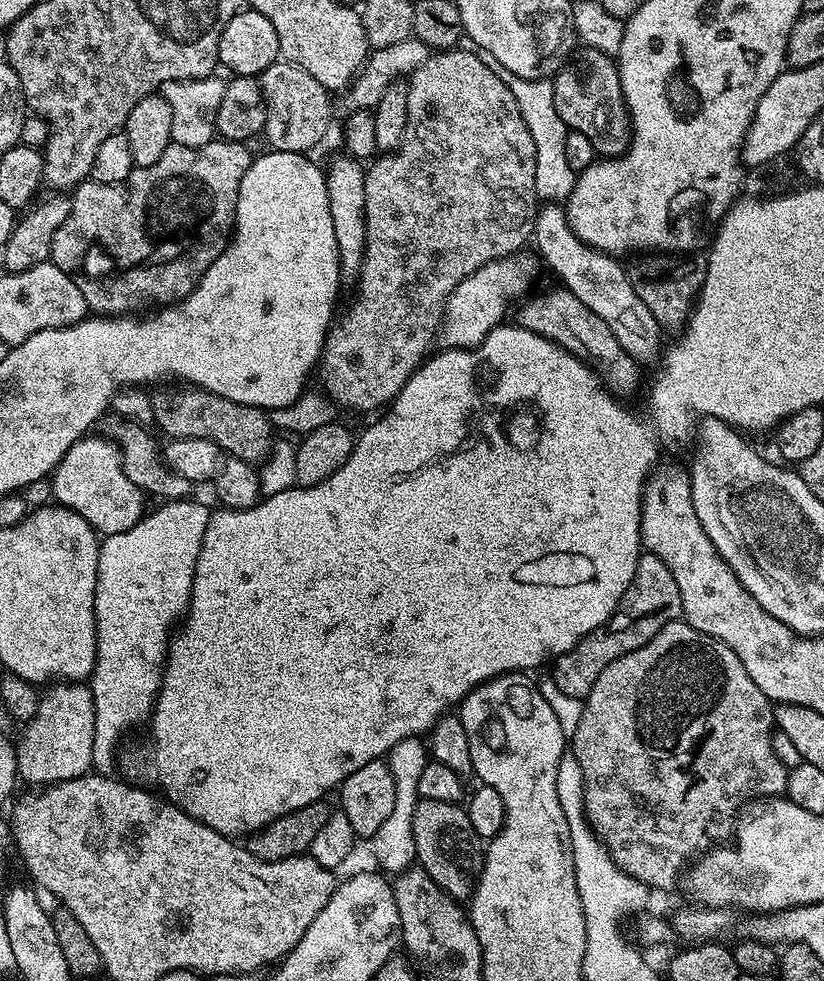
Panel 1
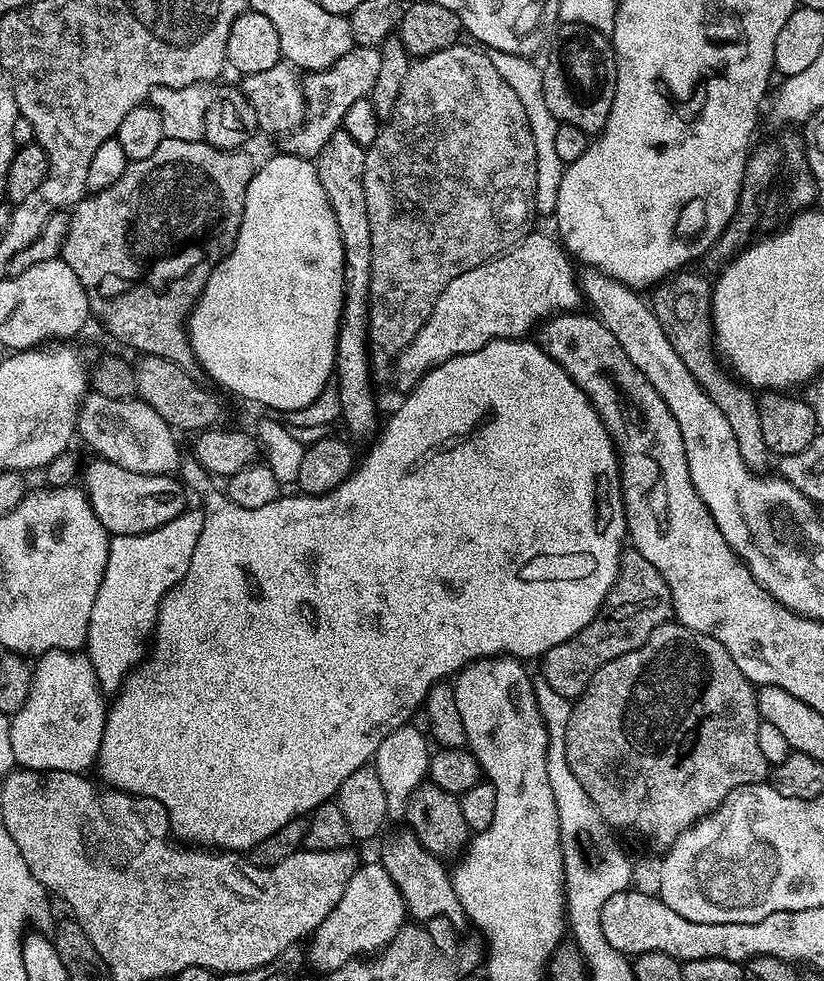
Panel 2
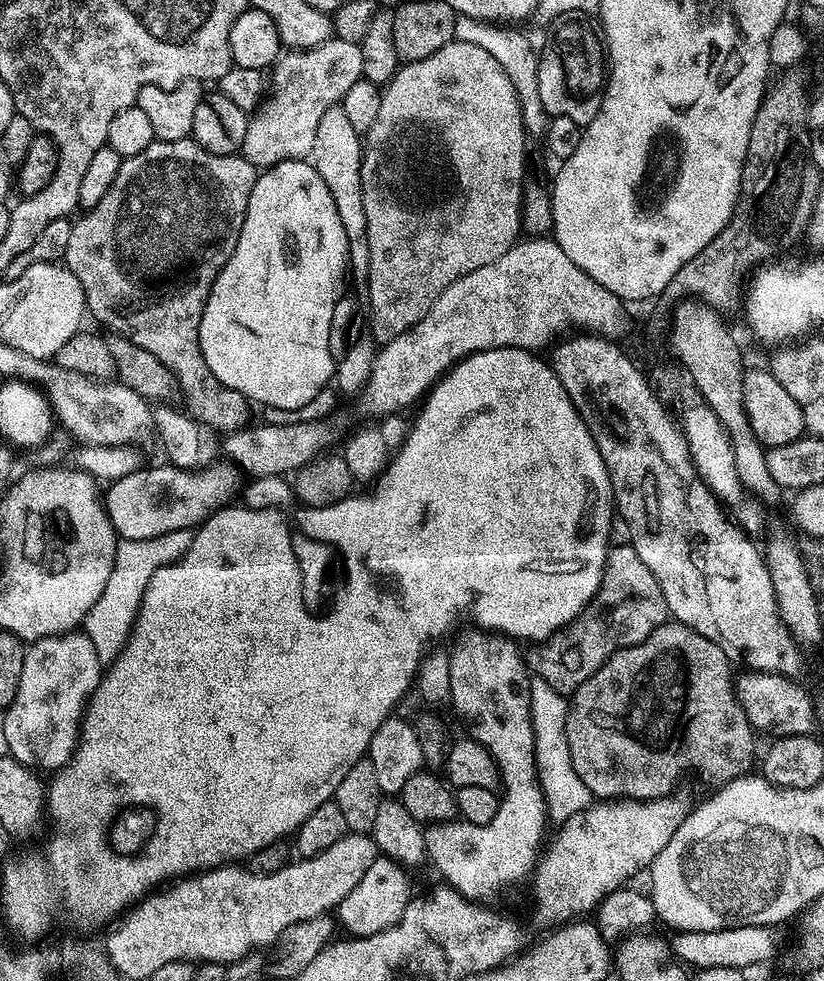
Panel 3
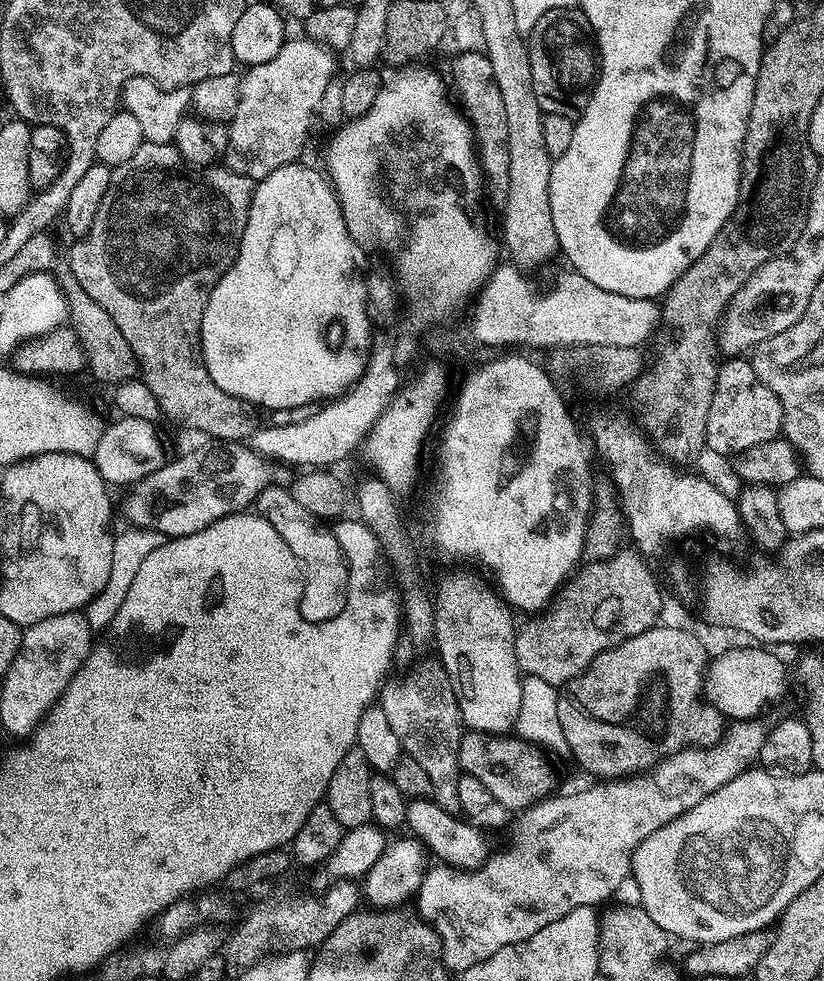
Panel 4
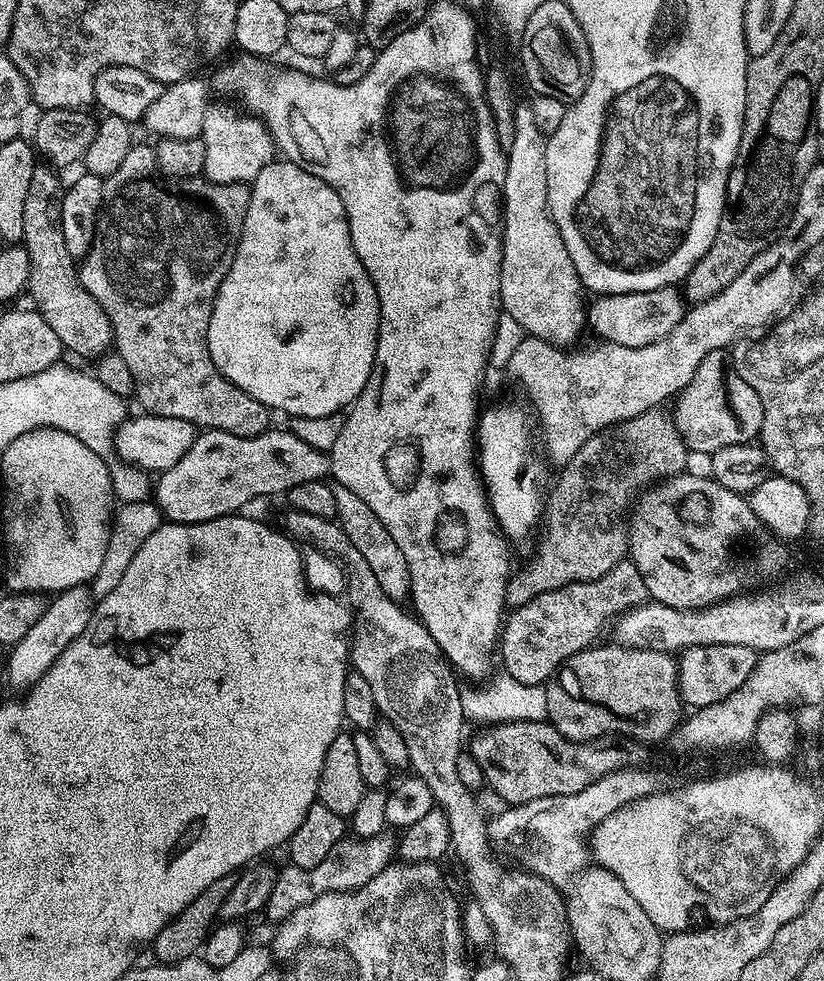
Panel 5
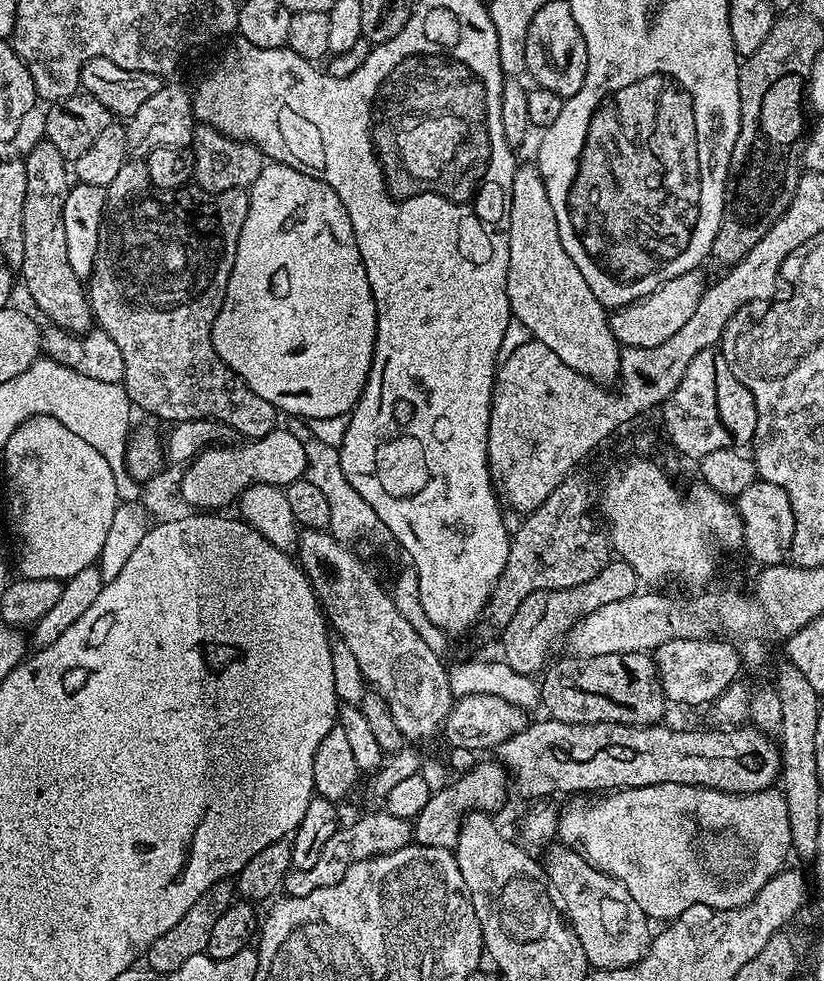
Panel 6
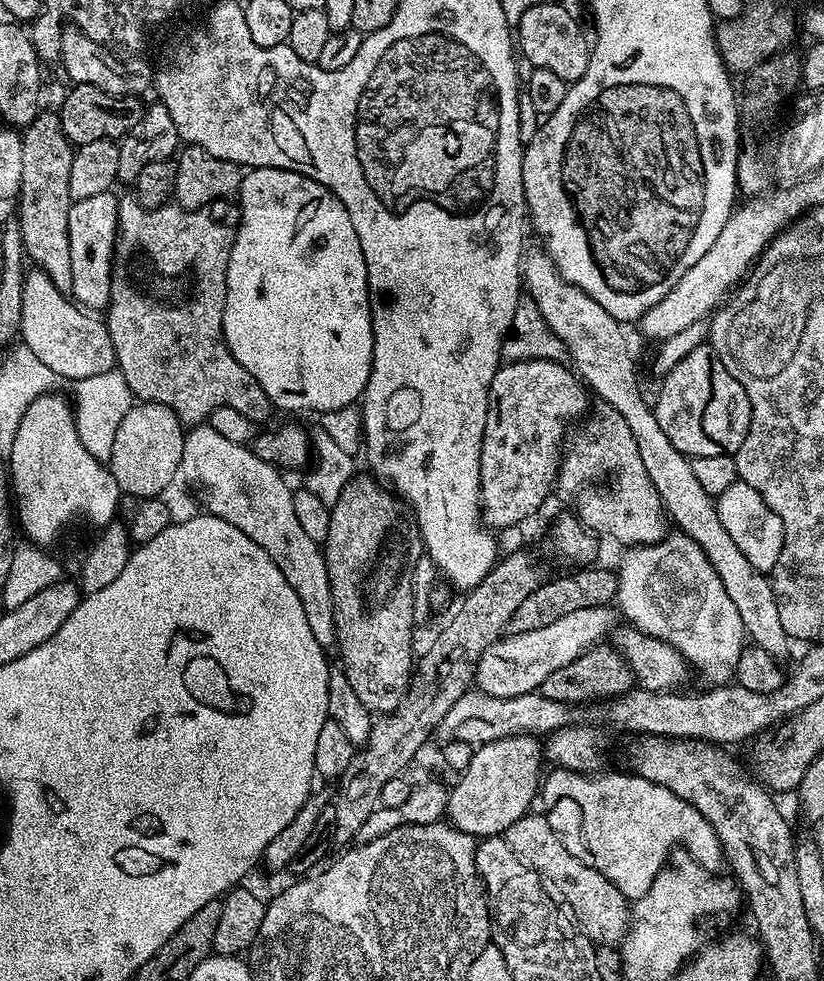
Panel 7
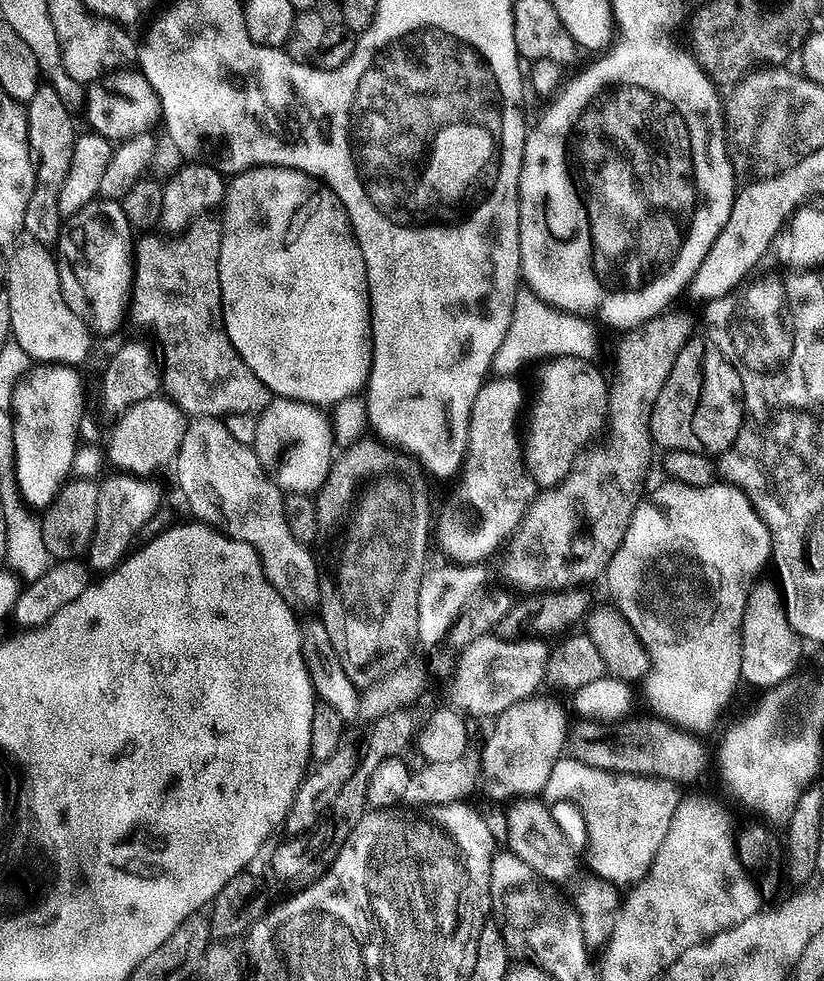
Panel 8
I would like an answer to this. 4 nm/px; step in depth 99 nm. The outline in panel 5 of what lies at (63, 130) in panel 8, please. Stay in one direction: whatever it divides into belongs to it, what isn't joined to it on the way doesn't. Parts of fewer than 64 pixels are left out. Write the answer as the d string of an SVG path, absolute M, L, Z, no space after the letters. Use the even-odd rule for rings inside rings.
M37 166L34 170L34 177L31 178L29 193L26 194L25 225L23 226L23 245L28 251L28 257L31 260L31 274L28 282L28 292L32 294L35 311L40 312L42 318L46 320L47 325L58 334L61 339L61 346L64 350L73 352L76 356L96 356L100 358L113 347L112 327L110 318L106 318L106 310L82 286L77 261L66 250L66 234L62 234L62 184L56 176L57 173L48 166Z

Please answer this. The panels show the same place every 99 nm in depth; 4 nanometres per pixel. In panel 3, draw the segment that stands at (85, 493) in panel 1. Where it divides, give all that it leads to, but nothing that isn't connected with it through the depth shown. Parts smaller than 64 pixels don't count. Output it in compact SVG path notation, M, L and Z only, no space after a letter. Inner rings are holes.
M231 462L223 463L205 463L193 469L143 466L134 473L113 480L107 485L102 499L117 537L120 540L145 540L183 528L195 529L211 521L220 509L235 501L232 500L235 496L237 499L242 488L240 469Z

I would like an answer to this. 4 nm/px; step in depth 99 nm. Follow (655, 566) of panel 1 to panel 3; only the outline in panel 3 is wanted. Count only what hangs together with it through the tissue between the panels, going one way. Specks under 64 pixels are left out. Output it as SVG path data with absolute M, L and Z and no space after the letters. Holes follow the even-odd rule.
M623 543L617 548L615 545L609 551L608 560L604 564L604 577L600 588L592 600L585 605L580 615L567 627L553 633L548 639L539 641L533 647L536 649L532 652L532 660L530 656L531 671L539 679L550 682L550 686L554 686L554 690L565 694L575 692L579 684L586 682L586 678L590 678L590 674L594 674L602 666L602 662L606 662L606 658L610 658L610 654L614 654L619 648L634 646L638 642L642 642L650 634L654 634L654 630L658 630L658 626L669 623L670 613L666 606L666 598L662 598L662 586L658 586L658 578L654 578L654 574L650 574L646 562L642 562L642 558L638 558L631 543Z

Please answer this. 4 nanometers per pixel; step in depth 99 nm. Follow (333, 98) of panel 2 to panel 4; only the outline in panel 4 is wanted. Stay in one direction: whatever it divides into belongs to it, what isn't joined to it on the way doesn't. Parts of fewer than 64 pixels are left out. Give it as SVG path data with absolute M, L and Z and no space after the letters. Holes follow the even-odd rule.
M285 39L284 45L270 58L270 62L253 64L239 81L239 96L236 112L233 113L228 130L228 150L226 166L231 172L248 176L253 182L264 180L274 170L287 164L295 164L301 159L300 151L308 140L308 127L317 115L317 108L325 93L325 87L333 75L337 73L337 57L329 49L321 47L310 39Z

